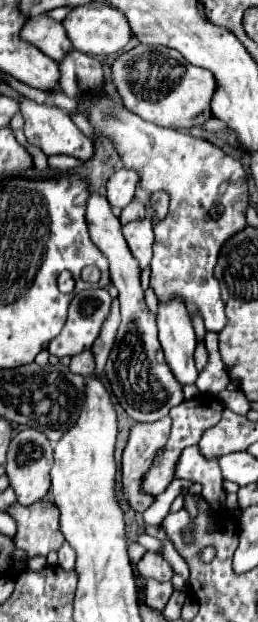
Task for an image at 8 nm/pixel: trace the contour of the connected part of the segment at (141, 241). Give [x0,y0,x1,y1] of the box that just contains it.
[122,217,154,269]

